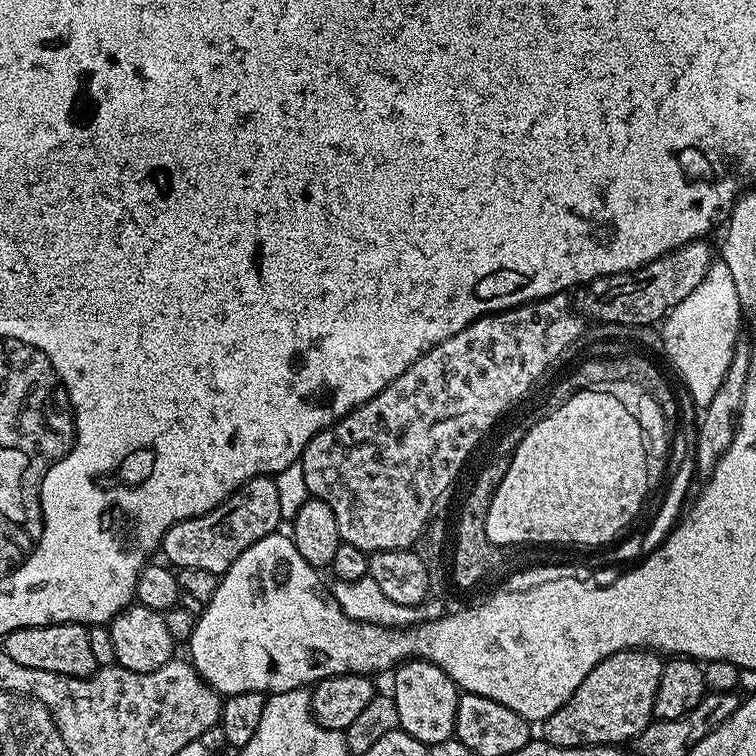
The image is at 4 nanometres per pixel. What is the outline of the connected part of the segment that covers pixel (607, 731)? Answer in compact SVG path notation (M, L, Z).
M628 648L598 662L598 666L594 666L594 670L590 670L590 674L582 678L582 686L574 690L571 698L558 710L554 710L554 714L550 714L548 720L543 721L543 739L554 746L567 748L585 748L591 744L620 746L625 743L623 740L635 741L637 734L646 730L646 726L654 719L652 714L654 694L658 694L658 678L662 678L664 665L665 661L657 653L638 648Z

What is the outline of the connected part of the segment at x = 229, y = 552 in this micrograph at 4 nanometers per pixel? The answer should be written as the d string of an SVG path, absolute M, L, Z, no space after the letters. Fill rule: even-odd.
M255 476L245 482L241 488L234 490L214 510L201 516L186 518L170 530L162 538L160 548L163 559L173 569L193 568L194 570L210 570L223 574L242 558L245 550L250 550L254 542L271 536L281 527L281 503L275 479L270 476Z

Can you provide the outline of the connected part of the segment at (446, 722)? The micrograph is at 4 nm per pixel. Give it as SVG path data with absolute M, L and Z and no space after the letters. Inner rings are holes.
M411 659L395 669L392 680L391 698L398 708L399 731L418 738L418 742L429 746L453 739L456 730L458 702L462 692L456 683L438 666L429 660Z

